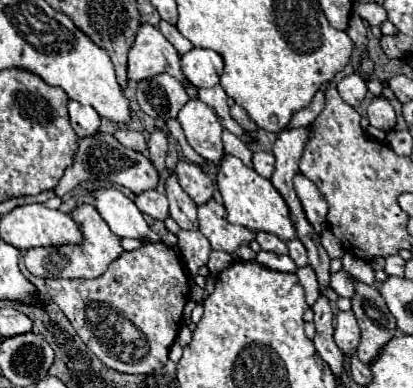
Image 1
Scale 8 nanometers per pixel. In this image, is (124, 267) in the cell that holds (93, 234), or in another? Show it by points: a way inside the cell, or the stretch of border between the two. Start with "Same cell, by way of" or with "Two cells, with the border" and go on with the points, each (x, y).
Two cells, with the border (45, 280), (49, 278), (95, 279), (100, 277), (102, 273), (105, 273), (110, 263), (119, 259), (125, 251)

